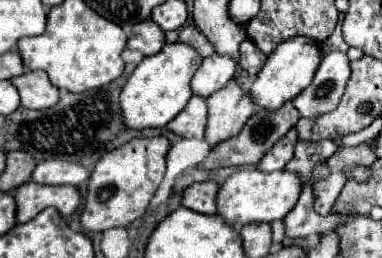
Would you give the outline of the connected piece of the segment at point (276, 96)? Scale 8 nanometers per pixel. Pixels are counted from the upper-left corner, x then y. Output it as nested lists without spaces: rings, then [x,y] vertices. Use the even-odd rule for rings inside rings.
[[[295,37],[291,41],[285,41],[275,49],[275,53],[269,55],[263,69],[251,83],[249,95],[253,103],[267,111],[281,109],[287,101],[293,101],[311,83],[311,77],[315,75],[315,67],[319,67],[321,59],[323,59],[321,49],[309,37]]]

